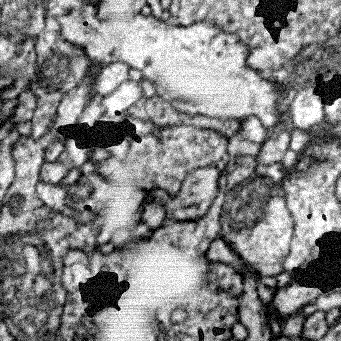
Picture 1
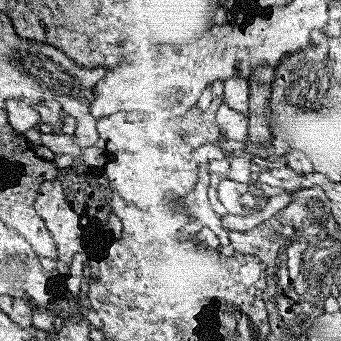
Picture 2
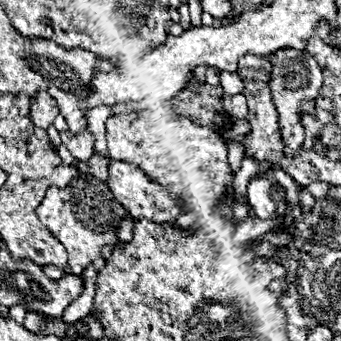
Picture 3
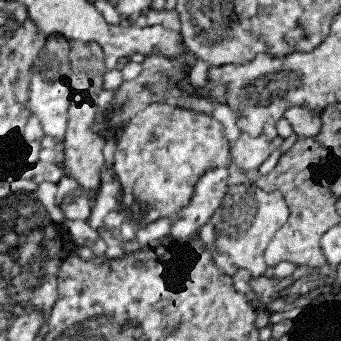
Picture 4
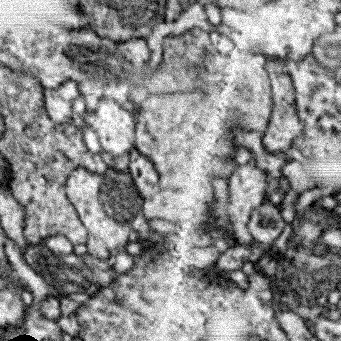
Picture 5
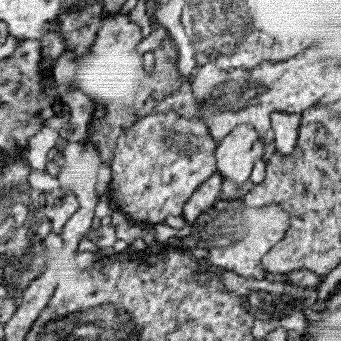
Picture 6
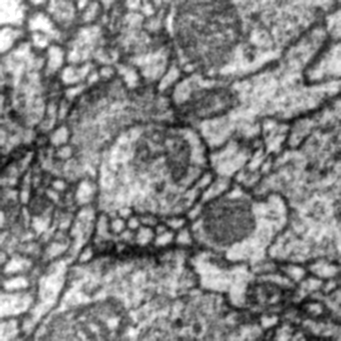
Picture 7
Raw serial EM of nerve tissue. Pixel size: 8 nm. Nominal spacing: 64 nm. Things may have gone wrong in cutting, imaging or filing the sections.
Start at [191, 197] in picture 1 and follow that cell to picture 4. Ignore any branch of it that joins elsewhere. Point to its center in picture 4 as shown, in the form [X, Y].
[213, 187]

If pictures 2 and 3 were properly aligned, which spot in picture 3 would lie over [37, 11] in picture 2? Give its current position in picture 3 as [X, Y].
[33, 6]

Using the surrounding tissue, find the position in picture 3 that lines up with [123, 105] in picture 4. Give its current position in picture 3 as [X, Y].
[222, 114]

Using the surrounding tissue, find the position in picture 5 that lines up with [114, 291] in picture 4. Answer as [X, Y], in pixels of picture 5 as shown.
[219, 306]

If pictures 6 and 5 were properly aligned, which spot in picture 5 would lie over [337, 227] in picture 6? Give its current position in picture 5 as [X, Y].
[27, 190]

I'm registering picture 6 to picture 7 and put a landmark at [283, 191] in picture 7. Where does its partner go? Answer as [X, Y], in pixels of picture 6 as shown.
[276, 203]

